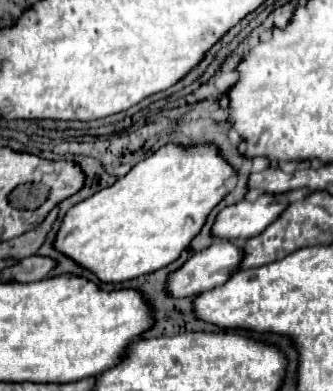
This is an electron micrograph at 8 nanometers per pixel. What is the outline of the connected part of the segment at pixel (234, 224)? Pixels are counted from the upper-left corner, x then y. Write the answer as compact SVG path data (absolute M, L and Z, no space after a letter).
M263 193L255 201L239 201L231 207L225 207L213 225L213 235L229 241L245 241L253 235L259 235L269 227L281 213L289 207L287 193L269 195Z

